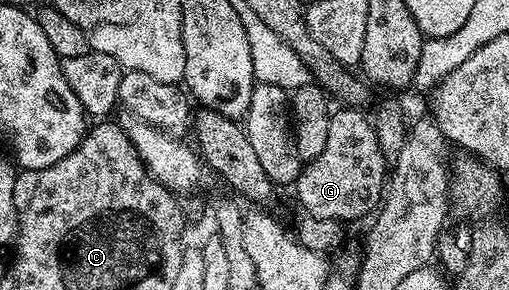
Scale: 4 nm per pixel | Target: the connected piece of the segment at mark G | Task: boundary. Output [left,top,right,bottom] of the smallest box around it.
[293,105,389,221]

